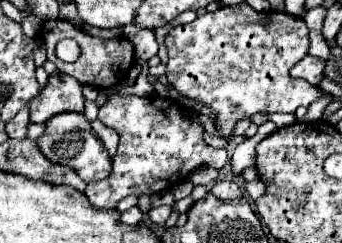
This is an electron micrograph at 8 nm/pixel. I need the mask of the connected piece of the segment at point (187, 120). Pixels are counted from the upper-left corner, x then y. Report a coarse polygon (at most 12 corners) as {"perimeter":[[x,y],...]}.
{"perimeter":[[111,94],[99,120],[119,132],[109,178],[85,194],[115,208],[155,194],[227,150],[169,98]]}

